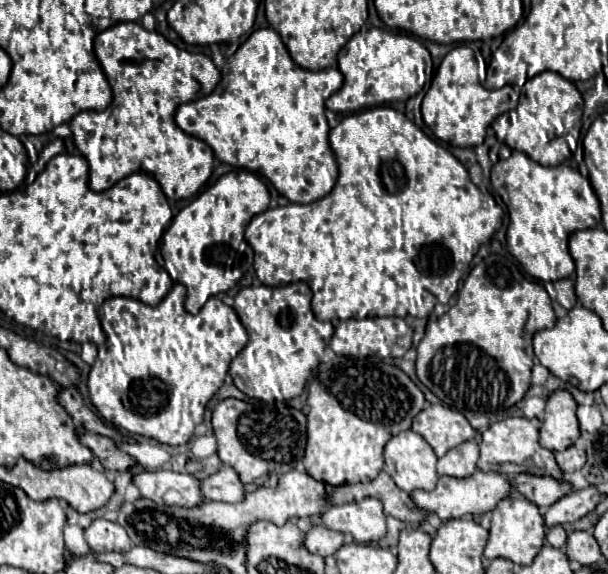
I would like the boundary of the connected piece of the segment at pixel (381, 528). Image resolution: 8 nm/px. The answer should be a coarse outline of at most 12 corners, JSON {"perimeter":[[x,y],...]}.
{"perimeter":[[381,501],[331,505],[329,529],[373,543],[387,533]]}

